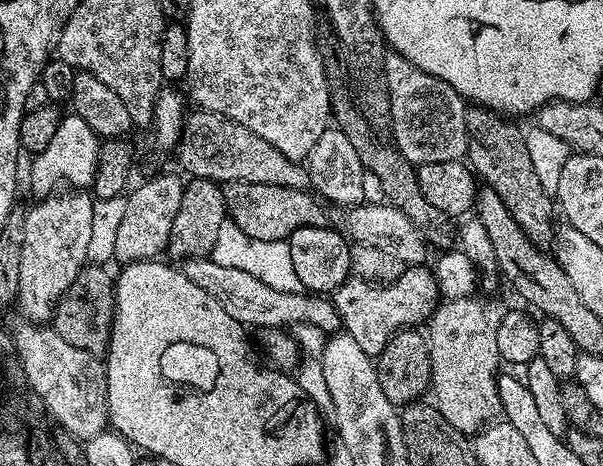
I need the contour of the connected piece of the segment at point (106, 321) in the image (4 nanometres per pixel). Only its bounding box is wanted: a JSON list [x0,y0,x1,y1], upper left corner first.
[51,264,114,355]

